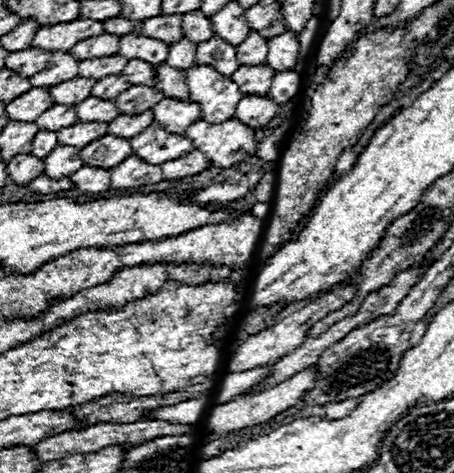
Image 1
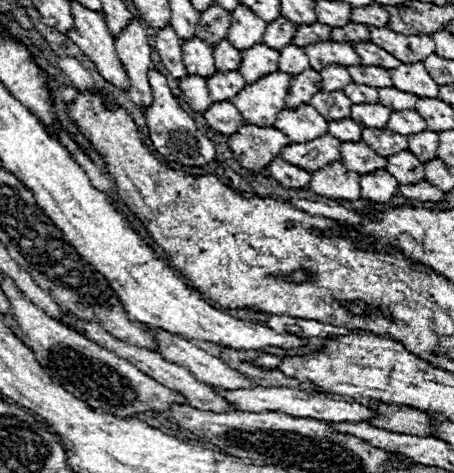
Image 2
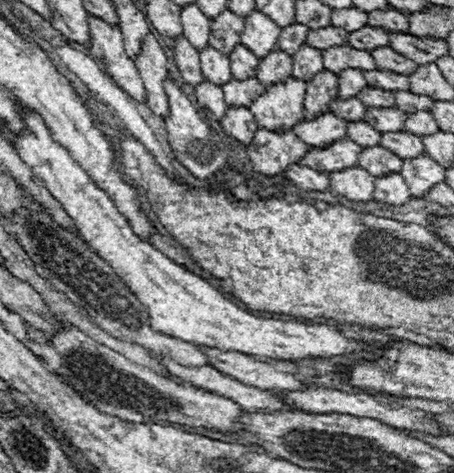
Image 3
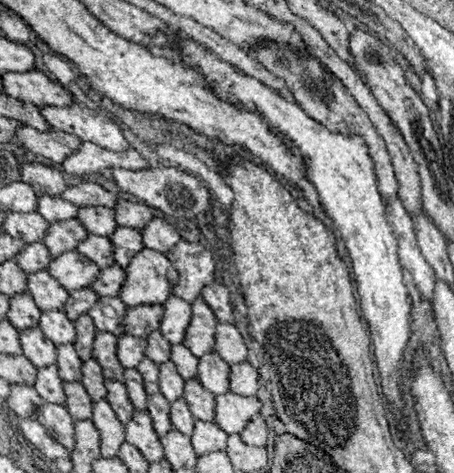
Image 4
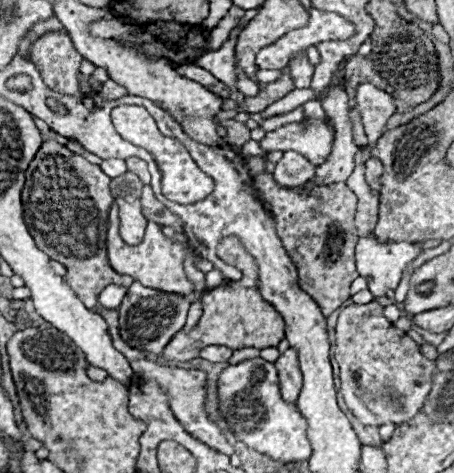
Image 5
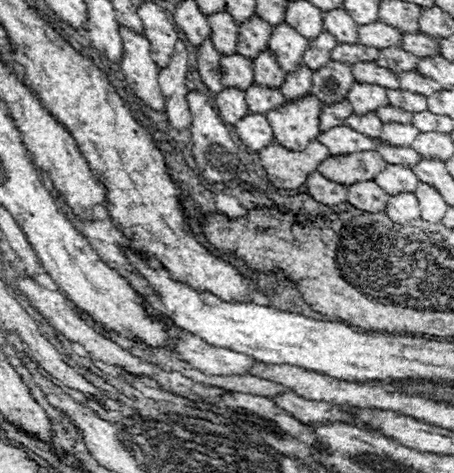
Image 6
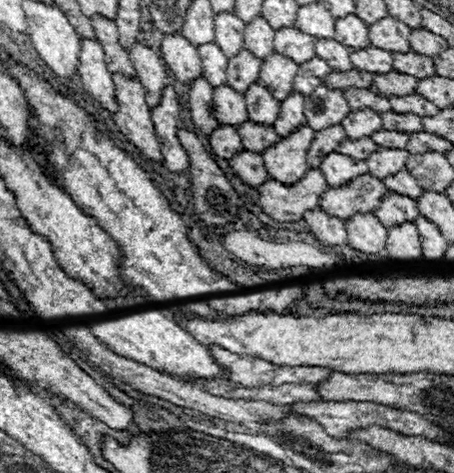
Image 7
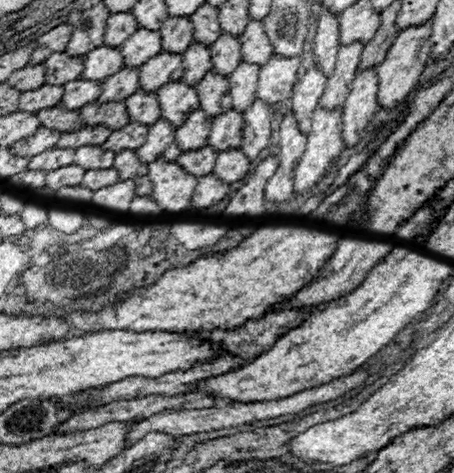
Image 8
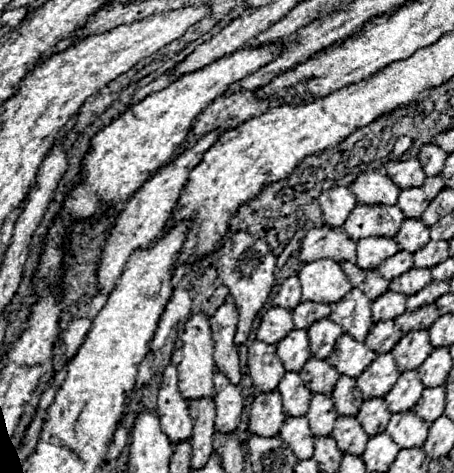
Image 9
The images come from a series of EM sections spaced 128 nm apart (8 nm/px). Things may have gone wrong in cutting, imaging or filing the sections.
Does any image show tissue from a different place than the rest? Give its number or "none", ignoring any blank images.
5

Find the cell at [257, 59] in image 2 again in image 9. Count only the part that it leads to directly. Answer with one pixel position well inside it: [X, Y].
[357, 323]

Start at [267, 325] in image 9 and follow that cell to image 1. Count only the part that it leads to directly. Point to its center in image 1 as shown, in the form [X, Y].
[286, 84]

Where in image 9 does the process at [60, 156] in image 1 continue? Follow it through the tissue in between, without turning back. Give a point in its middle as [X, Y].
[433, 158]

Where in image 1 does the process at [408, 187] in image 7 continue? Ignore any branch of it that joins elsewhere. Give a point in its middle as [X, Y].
[126, 125]

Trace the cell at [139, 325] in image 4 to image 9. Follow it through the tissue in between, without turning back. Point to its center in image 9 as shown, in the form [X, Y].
[370, 281]

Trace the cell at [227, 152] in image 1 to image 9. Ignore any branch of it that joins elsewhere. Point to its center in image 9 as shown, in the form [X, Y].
[335, 244]

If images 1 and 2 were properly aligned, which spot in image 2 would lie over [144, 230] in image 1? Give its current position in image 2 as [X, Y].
[321, 227]

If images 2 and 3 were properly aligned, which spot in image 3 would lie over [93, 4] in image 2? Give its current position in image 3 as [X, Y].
[99, 4]

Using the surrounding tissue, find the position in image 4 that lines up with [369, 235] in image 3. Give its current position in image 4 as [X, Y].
[276, 346]

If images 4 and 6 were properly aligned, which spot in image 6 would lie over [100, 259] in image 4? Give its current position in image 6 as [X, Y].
[268, 62]

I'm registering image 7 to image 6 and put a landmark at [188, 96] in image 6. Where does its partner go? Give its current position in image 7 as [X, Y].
[175, 125]

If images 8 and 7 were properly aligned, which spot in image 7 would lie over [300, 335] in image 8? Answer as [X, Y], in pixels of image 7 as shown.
[171, 324]

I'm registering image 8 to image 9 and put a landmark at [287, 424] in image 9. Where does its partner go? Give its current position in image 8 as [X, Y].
[253, 69]

